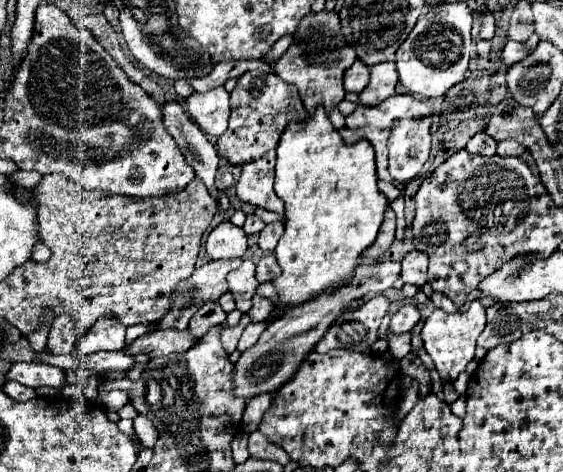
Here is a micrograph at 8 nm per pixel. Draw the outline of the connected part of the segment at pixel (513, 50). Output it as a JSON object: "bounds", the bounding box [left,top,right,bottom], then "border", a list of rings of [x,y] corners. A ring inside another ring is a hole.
{"bounds":[502,33,540,65],"border":[[[534,33],[526,43],[516,43],[516,41],[508,41],[506,43],[506,47],[504,47],[504,51],[502,51],[502,57],[504,57],[504,61],[508,63],[508,65],[512,65],[512,63],[516,63],[516,61],[520,61],[520,59],[524,59],[526,55],[530,55],[534,49],[536,49],[536,45],[540,43],[540,37]]]}

